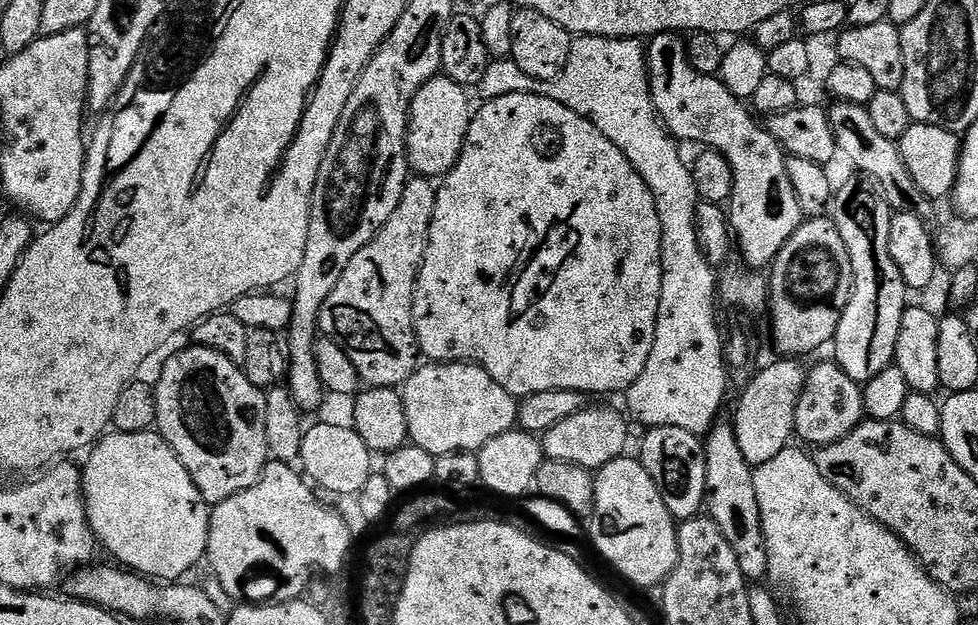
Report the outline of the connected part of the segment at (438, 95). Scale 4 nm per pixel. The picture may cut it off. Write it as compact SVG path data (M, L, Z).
M437 74L418 90L408 111L408 167L413 173L429 178L443 178L458 162L464 149L464 139L474 115L473 105L468 105L465 85L454 82L449 76Z

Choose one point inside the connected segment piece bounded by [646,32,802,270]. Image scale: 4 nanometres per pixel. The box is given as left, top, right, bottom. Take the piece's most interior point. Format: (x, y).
(763, 212)

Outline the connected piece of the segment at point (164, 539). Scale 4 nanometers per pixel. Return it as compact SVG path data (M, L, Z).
M149 430L146 432L118 432L109 431L107 434L97 439L94 447L87 453L88 461L82 464L82 479L84 482L84 504L88 507L88 521L95 533L97 541L112 556L117 556L119 563L123 567L145 577L155 578L160 582L176 582L184 576L196 563L205 559L208 551L208 517L210 515L210 505L207 500L202 498L202 494L198 490L198 486L194 486L194 482L190 478L190 474L186 470L186 466L182 466L182 462L178 458L178 454L174 454L174 450L167 444L160 435L159 431Z

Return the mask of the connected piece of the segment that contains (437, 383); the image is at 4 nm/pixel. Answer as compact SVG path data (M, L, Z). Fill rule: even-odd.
M428 362L417 367L402 386L408 435L431 456L451 452L479 453L494 437L517 427L517 397L512 396L479 364Z

